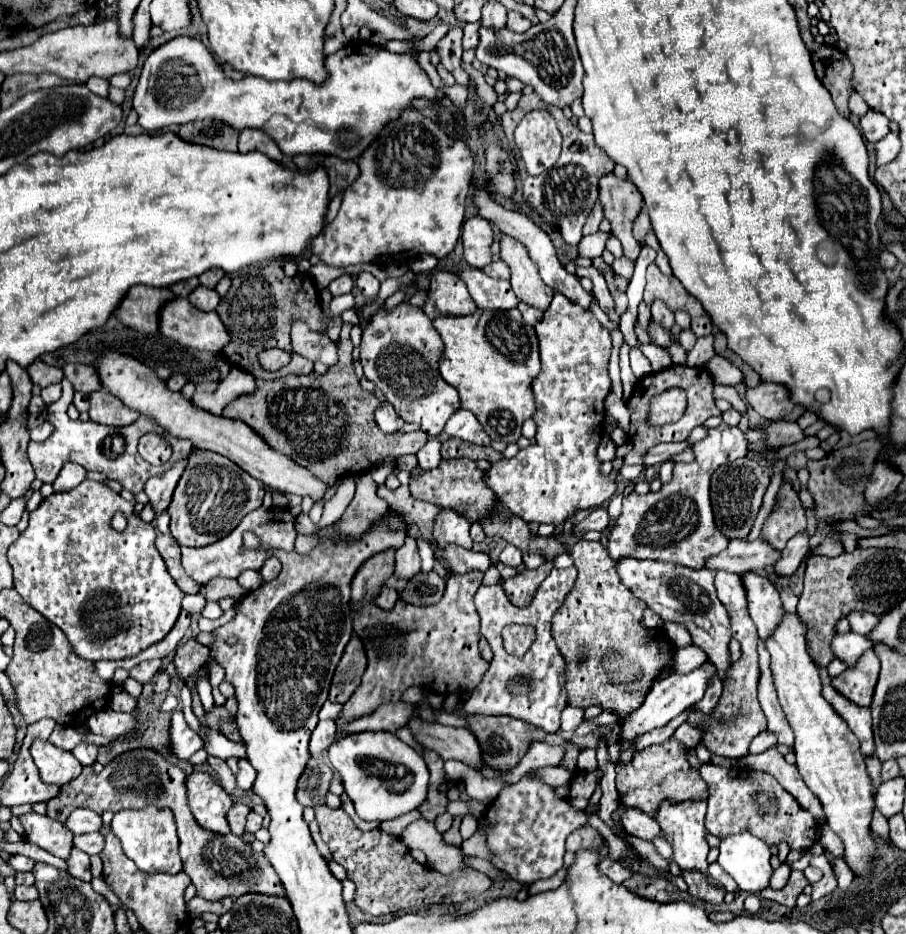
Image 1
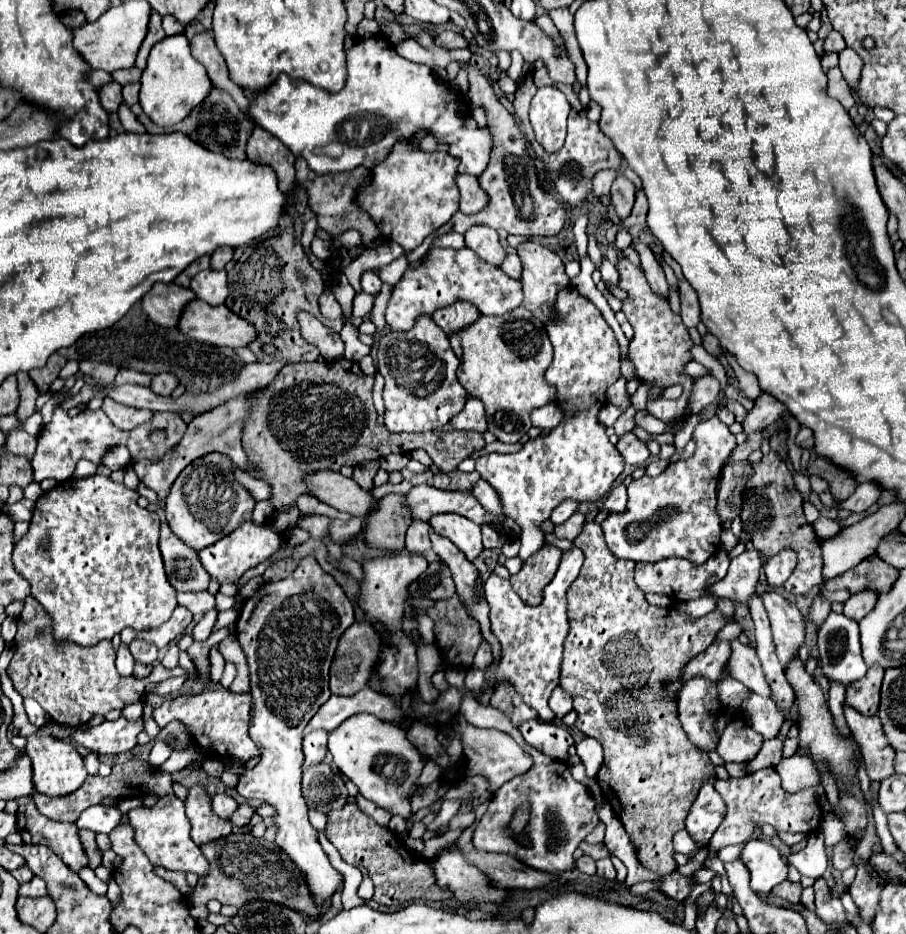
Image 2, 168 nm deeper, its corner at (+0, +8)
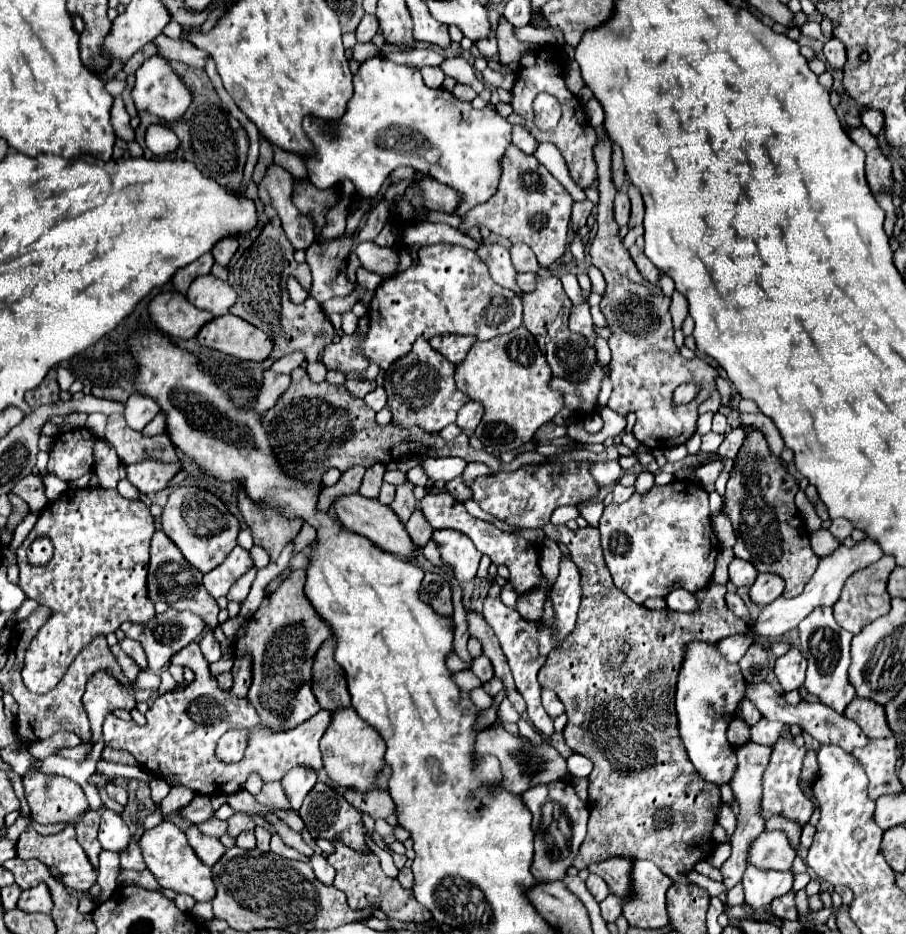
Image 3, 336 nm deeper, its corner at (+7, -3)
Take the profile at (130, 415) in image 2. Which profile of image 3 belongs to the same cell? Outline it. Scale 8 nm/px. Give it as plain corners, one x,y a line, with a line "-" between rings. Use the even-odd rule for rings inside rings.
119,413
109,417
105,439
117,447
119,459
125,465
141,463
145,459
181,465
181,459
177,457
173,445
169,445
169,437
165,437
165,433
151,437
151,439
143,437
139,431
129,429
129,425
125,425
123,415

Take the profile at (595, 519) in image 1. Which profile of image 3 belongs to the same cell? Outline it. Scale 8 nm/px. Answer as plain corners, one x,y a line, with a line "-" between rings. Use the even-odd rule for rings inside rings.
617,483
617,485
613,487
613,497
615,497
613,501
615,501
615,503
623,503
623,501
627,501
633,493
635,493
635,485
631,485
631,487
623,487
623,485

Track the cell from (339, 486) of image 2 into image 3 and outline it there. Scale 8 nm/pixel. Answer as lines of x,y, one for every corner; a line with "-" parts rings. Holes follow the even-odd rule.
343,495
335,501
335,515
337,519
343,521
343,527
349,531
355,531
367,539
371,539
377,547
401,555
405,559
415,559
417,553
421,551
417,545
413,545
405,525
401,523
401,519
395,515
395,511
383,503
379,503
377,499
367,499
363,495

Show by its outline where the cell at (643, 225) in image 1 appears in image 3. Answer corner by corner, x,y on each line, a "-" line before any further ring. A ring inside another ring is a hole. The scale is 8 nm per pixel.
629,185
629,199
631,199
631,219
629,219
629,227
635,227
639,223
643,223
643,215
645,215
645,205
643,205
643,197
641,193

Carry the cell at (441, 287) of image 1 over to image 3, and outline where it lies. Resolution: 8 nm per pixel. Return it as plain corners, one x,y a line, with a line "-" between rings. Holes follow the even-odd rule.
445,335
445,337
433,337
431,347
439,351
443,357
447,357
451,363
459,365
465,355
469,353
471,345
475,343
475,337
457,337
457,335

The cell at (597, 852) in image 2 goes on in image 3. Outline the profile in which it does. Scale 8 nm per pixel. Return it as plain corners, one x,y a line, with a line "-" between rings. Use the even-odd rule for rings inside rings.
611,857
589,865
589,873
603,877
605,883
609,885
609,891
621,901
629,901
629,895
633,895
631,871
633,871
633,859
629,857

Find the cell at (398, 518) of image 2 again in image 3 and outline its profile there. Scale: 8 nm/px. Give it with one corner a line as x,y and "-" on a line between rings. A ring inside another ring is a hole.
405,481
403,485
397,487
397,495
395,495
395,501
391,503
391,509
401,517
403,523
407,523
407,519
411,517
413,509
417,507
417,501
413,497
413,483
411,481

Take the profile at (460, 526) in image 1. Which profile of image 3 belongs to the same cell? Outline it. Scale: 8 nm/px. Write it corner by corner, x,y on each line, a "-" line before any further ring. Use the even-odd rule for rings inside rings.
441,529
433,533
433,539
439,545
443,563
453,569
453,577
459,583
471,581
477,575
481,553
467,535
451,529

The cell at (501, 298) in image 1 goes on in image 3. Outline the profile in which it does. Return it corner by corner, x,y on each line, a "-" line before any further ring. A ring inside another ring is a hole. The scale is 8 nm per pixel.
437,243
421,247
417,263
407,271
383,279
369,303
369,329
357,351
389,371
391,365
411,351
417,337
435,335
473,335
479,341
511,333
523,321
519,297
497,285
481,257
465,247

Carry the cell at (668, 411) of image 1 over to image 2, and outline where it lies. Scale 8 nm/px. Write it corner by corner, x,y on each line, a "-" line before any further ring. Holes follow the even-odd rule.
622,252
620,254
620,262
618,262
618,272
620,272
620,288
624,288
628,292
628,300
624,300
624,314
628,318
628,322
634,328
634,338
630,340
628,346
628,354
634,360
636,366
636,374
642,380
642,383
652,385
648,394
648,412
664,422
676,422
676,420
684,420
684,406
688,402
688,394
692,388
692,378
682,374
680,368
684,366
684,362
690,362
690,334
688,328
682,324
680,316
676,316
670,310
670,304
664,302
664,298
656,298
656,294
652,294
642,268
632,266
-
675,384
680,384
684,388
682,396
678,400
664,400
662,391

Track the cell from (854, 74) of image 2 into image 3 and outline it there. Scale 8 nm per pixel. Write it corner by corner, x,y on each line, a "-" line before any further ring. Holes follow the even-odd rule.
831,39
825,43
825,59
831,67
835,69
841,69
845,65
845,45
839,41
839,39

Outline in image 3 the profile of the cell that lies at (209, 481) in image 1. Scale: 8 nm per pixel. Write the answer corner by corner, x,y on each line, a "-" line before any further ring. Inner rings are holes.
177,487
169,495
161,521
165,535
169,535
175,541
183,557
191,565
195,565
201,573
209,573
211,569
221,565
237,545
239,521
227,511
225,503
221,503
215,495
201,491
197,487

